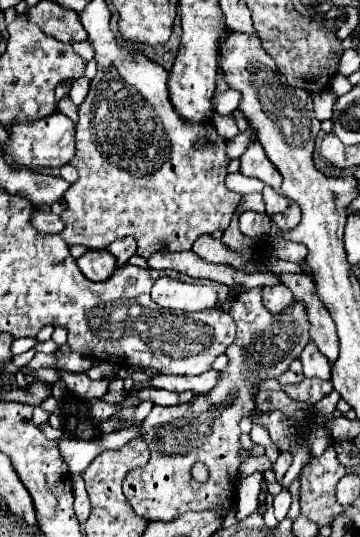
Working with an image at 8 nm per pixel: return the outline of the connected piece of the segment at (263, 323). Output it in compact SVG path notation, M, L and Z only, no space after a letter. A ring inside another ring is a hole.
M249 289L247 293L237 295L237 301L233 301L233 307L229 309L229 315L237 323L237 339L227 347L225 355L229 357L229 367L221 371L219 383L203 395L197 395L191 403L163 407L155 405L151 413L143 421L143 439L151 449L151 459L145 467L133 469L125 483L123 491L129 499L133 511L141 517L147 517L149 521L171 521L181 513L187 511L205 511L205 509L227 509L235 501L235 485L237 485L237 469L241 465L239 459L239 421L255 411L255 397L259 393L257 383L265 379L277 379L281 373L289 369L289 363L301 355L305 345L309 343L309 325L289 325L289 323L275 323L273 313L269 313L263 307L261 301L261 289ZM195 461L203 461L209 467L209 483L197 483L191 475L191 467Z

